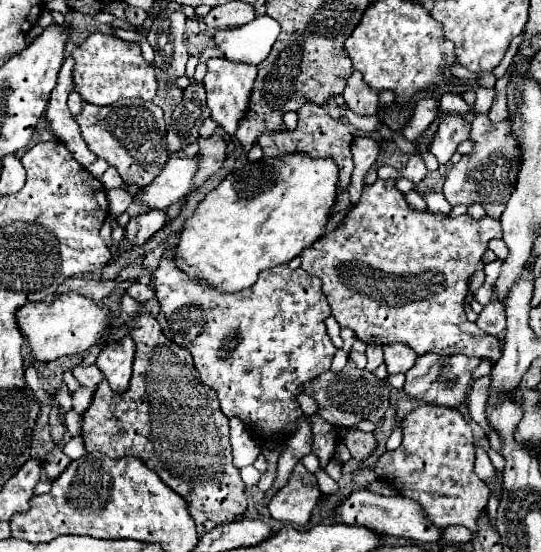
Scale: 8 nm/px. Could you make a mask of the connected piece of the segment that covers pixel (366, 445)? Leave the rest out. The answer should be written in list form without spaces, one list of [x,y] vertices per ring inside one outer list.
[[[345,428],[343,444],[349,448],[349,452],[355,460],[363,462],[373,452],[373,448],[377,446],[377,440],[369,432],[361,432],[357,428]]]

